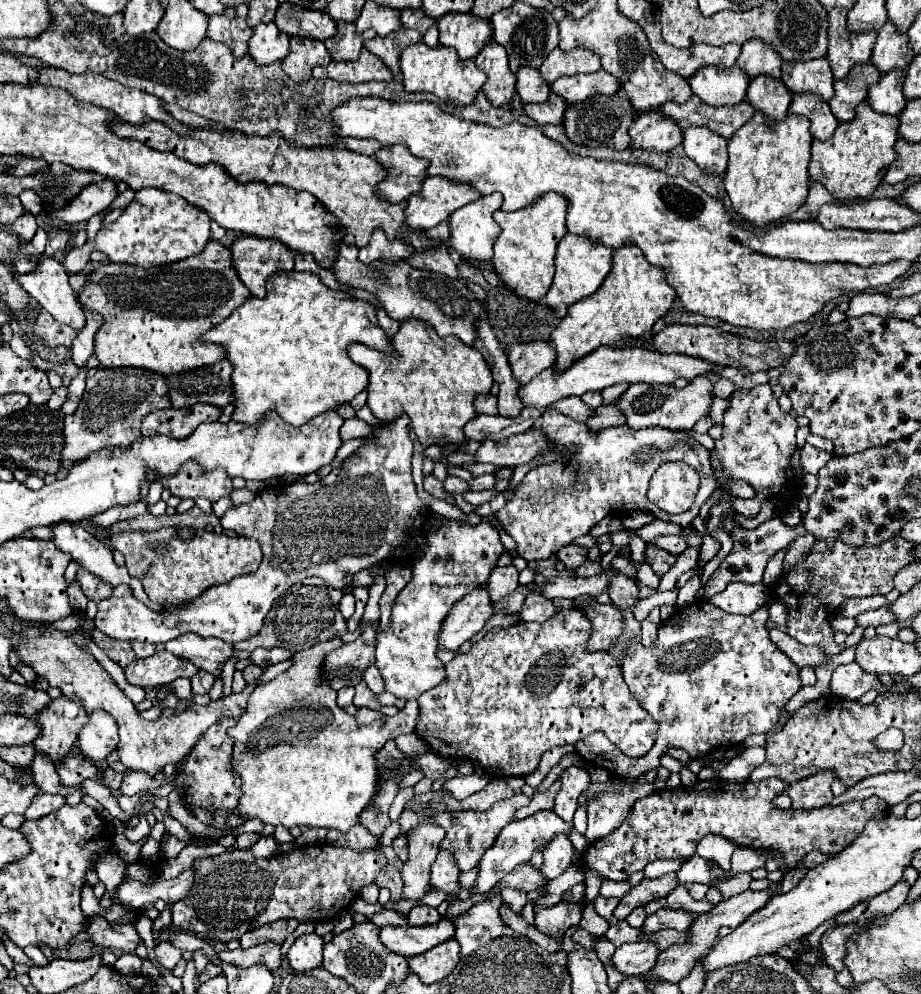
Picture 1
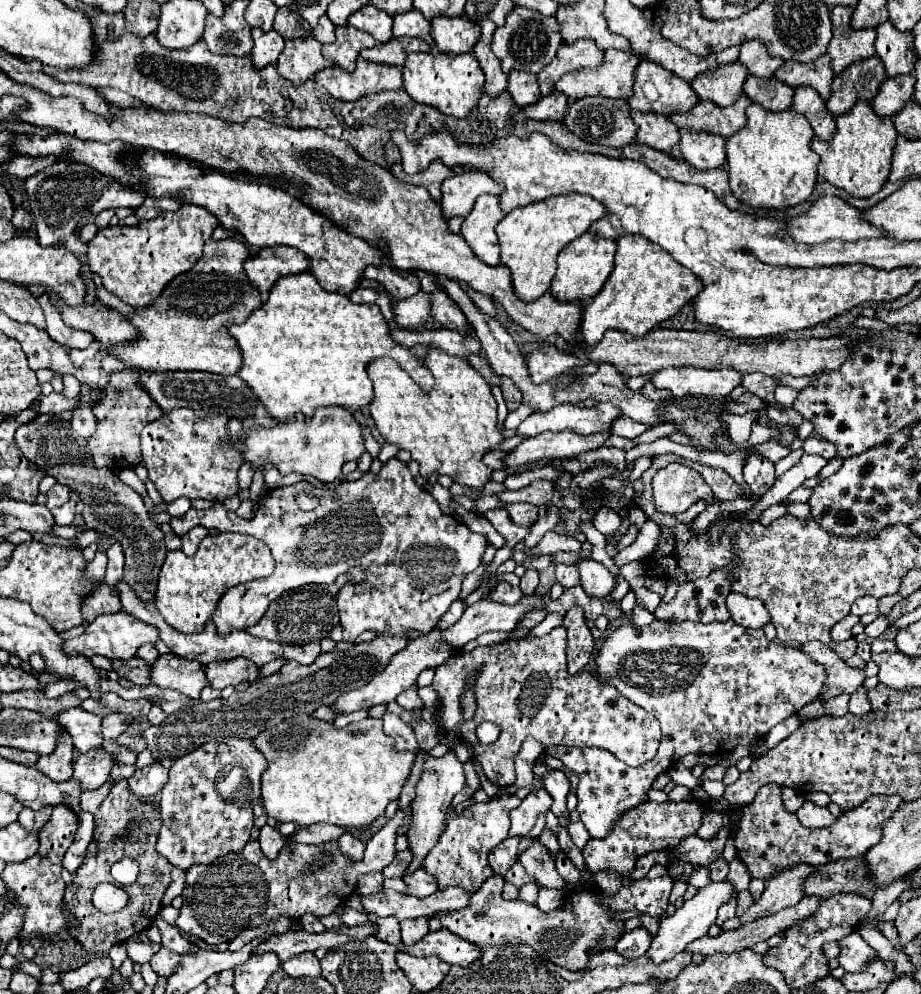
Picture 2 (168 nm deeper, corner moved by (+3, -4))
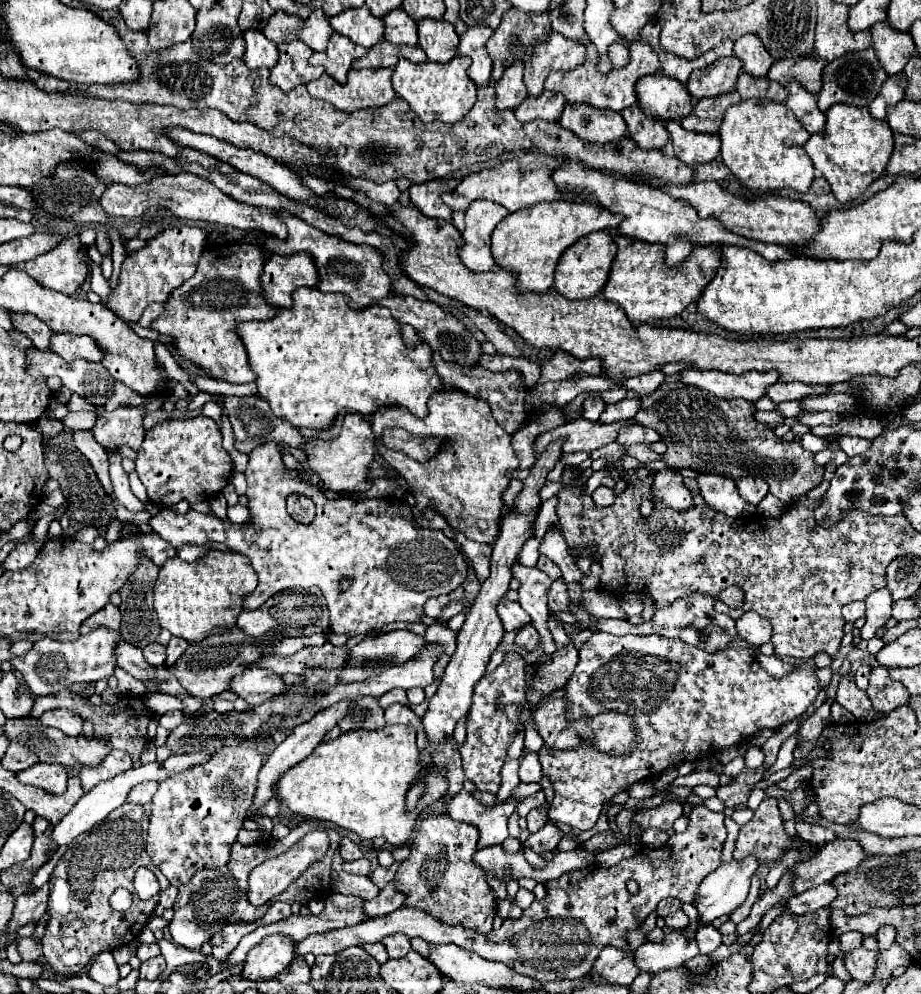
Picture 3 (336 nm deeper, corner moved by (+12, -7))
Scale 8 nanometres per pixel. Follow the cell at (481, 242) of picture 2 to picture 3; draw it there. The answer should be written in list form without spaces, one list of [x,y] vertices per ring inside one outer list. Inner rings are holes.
[[[473,201],[467,209],[467,229],[463,231],[465,247],[459,249],[461,261],[471,271],[491,271],[495,259],[491,253],[491,233],[509,211],[493,201]]]

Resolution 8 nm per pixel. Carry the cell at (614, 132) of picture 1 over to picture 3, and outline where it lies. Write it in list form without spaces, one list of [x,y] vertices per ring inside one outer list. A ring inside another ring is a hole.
[[[567,103],[559,123],[589,143],[619,141],[627,133],[621,113],[611,109],[595,109],[591,105]]]

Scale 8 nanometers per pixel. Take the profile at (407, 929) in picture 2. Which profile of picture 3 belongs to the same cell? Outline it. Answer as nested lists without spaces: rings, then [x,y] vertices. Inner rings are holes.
[[[391,935],[381,941],[391,959],[399,959],[411,951],[411,939],[407,935]]]

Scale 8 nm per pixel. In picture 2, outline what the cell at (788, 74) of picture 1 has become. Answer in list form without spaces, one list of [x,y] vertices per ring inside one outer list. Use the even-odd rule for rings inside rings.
[[[824,54],[824,56],[820,56],[820,58],[816,58],[814,62],[808,62],[808,64],[788,60],[788,62],[784,62],[776,70],[776,78],[782,80],[784,84],[792,86],[792,88],[810,86],[810,88],[818,90],[818,94],[824,100],[828,100],[828,96],[830,96],[830,84],[834,80],[830,56]]]

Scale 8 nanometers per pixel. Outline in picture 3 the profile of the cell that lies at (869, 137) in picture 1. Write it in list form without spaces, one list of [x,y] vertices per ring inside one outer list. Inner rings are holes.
[[[837,103],[835,107],[831,107],[827,113],[827,121],[825,121],[825,129],[815,133],[807,143],[805,143],[805,151],[809,153],[815,169],[827,179],[827,183],[831,185],[835,197],[841,203],[853,201],[857,199],[875,179],[879,179],[885,173],[885,165],[891,157],[893,151],[893,131],[889,129],[889,125],[885,121],[877,121],[869,115],[867,107],[853,107],[853,105],[843,105]]]

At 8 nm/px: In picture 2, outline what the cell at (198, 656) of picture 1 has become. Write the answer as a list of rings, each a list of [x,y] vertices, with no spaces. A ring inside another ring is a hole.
[[[236,658],[236,660],[214,660],[210,664],[204,664],[206,678],[212,688],[224,690],[226,686],[236,686],[240,682],[256,682],[258,680],[258,668],[252,664],[252,660]]]

